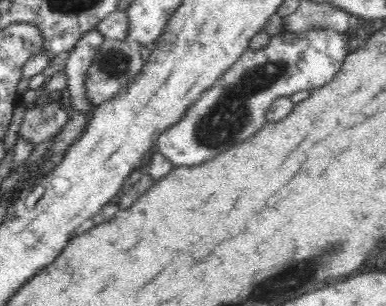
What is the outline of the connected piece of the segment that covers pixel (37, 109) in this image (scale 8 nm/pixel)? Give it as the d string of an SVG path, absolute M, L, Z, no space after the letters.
M57 101L30 105L20 126L20 135L32 142L33 146L45 142L65 128L69 115Z

